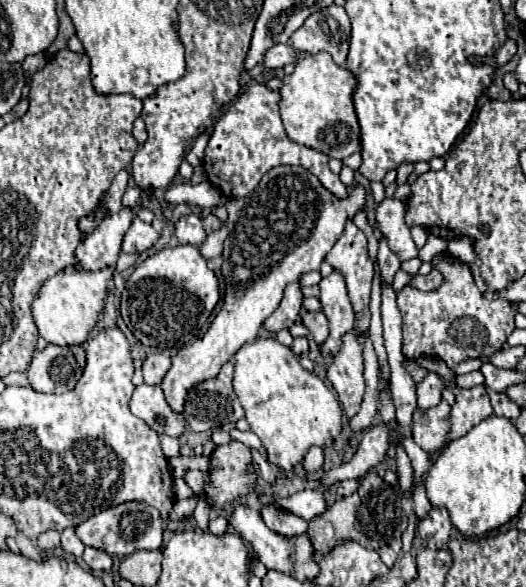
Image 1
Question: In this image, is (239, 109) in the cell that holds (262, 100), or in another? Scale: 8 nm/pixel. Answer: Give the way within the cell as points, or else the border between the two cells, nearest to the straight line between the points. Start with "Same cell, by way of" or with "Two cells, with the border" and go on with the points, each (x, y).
Same cell, by way of (251, 99)

